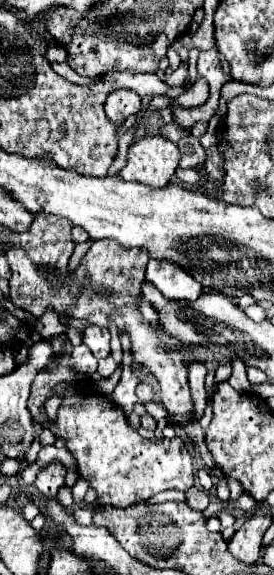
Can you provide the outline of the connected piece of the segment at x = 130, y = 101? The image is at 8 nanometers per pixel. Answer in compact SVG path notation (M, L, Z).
M112 91L106 101L106 117L110 123L120 127L130 115L136 115L140 111L142 97L134 91Z

